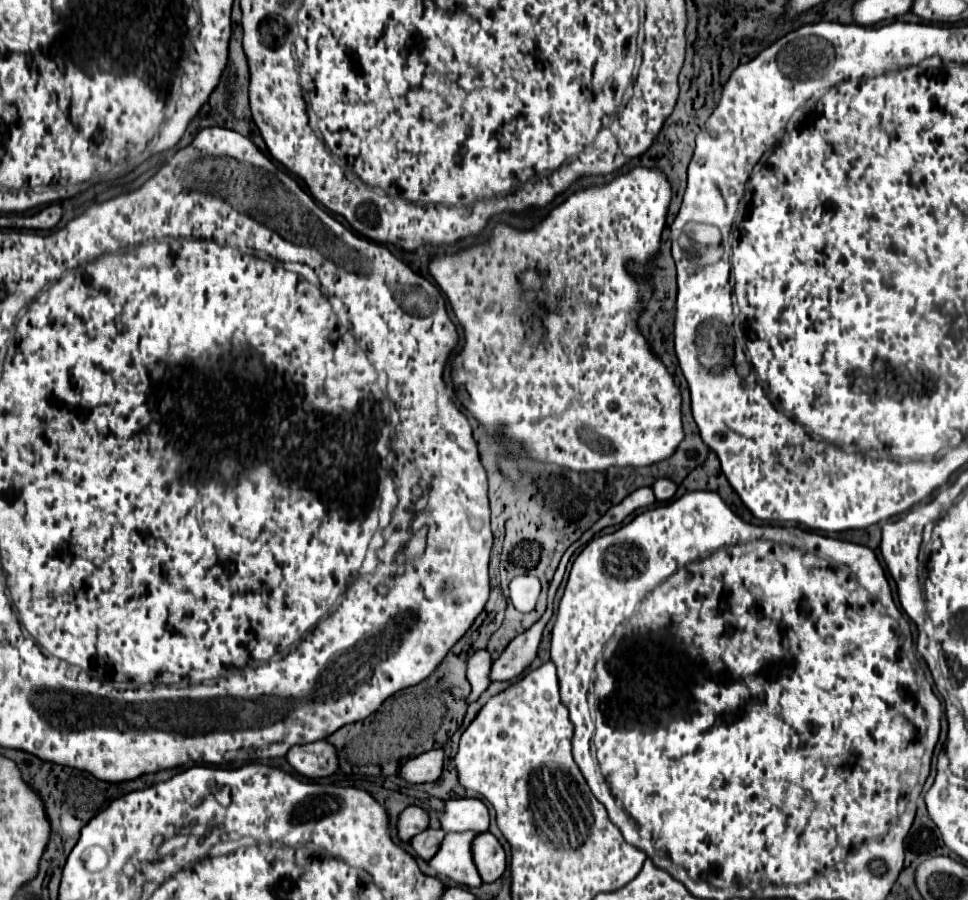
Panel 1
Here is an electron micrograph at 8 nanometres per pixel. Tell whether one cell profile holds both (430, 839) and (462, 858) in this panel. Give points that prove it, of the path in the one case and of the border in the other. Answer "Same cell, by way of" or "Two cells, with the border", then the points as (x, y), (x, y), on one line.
Two cells, with the border (428, 861), (436, 855), (436, 852), (438, 851), (438, 848), (440, 847), (442, 840), (444, 839), (445, 833)

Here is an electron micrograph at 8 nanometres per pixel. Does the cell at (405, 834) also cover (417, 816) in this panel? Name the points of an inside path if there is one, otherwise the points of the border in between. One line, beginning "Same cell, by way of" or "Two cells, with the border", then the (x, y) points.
Same cell, by way of (405, 832)

